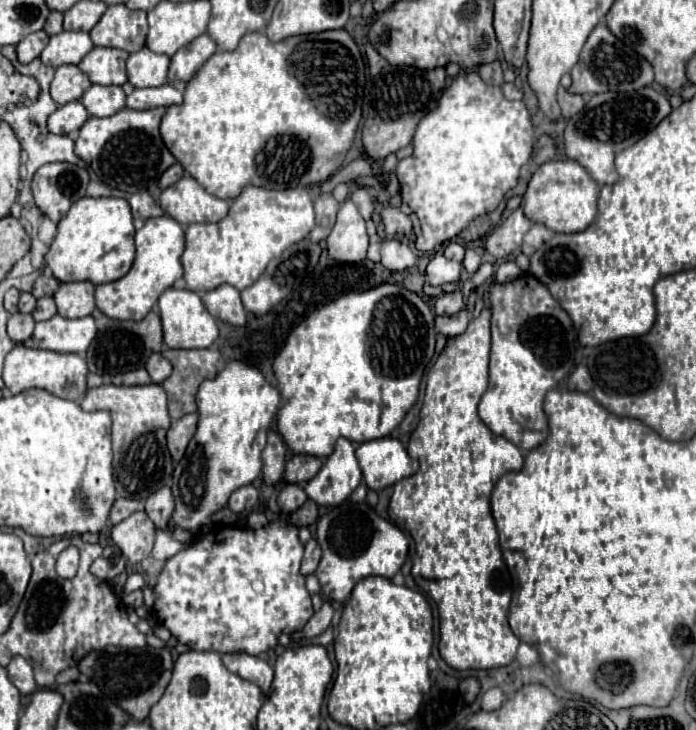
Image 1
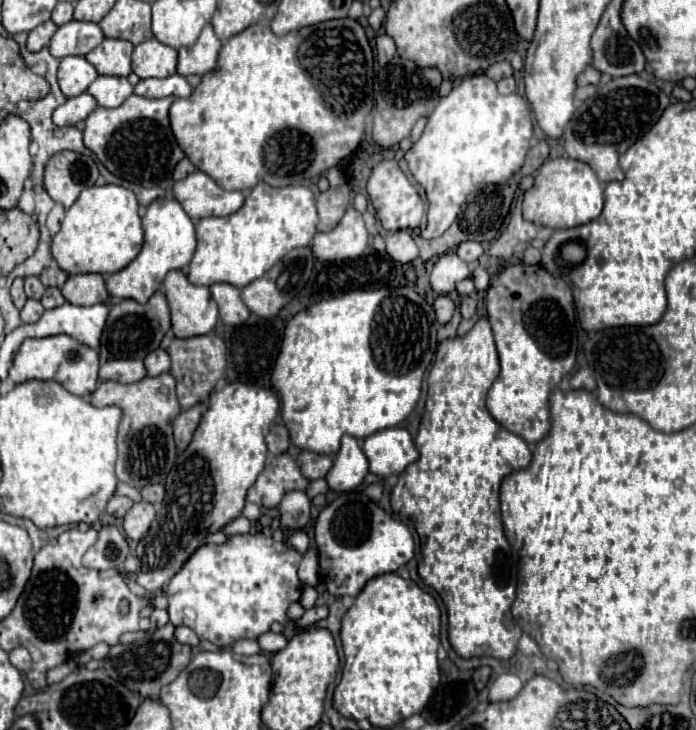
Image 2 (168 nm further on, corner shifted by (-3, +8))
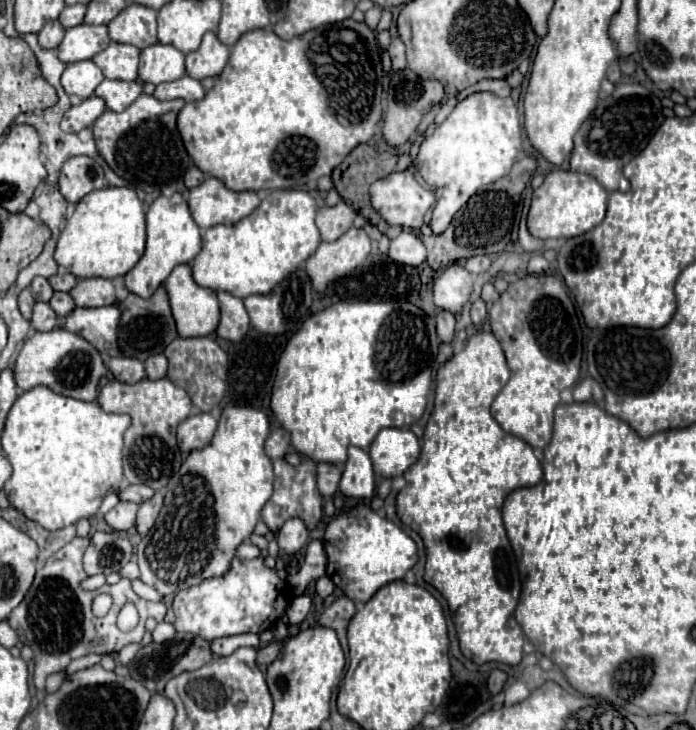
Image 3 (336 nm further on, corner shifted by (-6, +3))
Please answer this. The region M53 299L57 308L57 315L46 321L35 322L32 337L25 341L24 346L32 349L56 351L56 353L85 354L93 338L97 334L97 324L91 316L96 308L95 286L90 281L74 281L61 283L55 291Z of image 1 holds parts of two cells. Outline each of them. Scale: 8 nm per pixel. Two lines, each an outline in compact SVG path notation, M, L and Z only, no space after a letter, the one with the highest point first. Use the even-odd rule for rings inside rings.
M90 281L61 283L53 299L57 315L65 319L76 319L91 316L96 308L95 286Z
M54 315L46 321L35 322L32 337L23 344L32 349L83 355L98 332L96 325L92 316L65 319Z

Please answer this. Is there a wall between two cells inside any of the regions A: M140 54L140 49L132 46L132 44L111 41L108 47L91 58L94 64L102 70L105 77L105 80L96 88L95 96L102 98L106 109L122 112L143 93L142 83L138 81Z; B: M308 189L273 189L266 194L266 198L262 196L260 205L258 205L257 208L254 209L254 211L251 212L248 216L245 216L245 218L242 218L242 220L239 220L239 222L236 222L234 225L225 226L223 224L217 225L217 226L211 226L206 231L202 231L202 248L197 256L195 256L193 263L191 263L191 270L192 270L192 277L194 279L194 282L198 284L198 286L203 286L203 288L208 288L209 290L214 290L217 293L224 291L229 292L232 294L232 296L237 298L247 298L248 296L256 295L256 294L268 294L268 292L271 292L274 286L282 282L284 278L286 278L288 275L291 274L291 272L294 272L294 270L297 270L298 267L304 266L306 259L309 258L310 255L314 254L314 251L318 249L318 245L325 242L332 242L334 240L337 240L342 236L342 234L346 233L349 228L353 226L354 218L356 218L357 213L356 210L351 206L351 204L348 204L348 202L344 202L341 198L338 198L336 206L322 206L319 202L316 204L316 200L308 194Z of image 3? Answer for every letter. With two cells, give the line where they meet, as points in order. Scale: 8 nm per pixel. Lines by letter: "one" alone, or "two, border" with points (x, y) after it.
A: two, border (105, 79), (121, 79), (137, 80)
B: two, border (318, 205), (314, 221), (322, 241)

